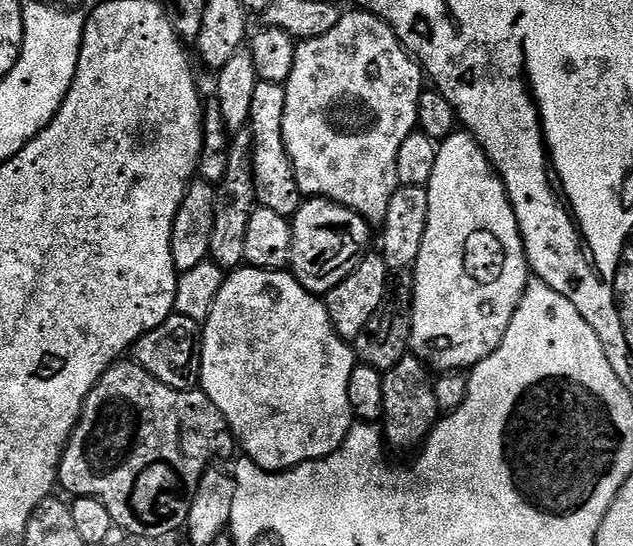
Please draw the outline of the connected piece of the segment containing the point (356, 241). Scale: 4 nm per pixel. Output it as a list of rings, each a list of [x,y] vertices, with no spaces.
[[[308,198],[300,202],[299,212],[291,219],[293,229],[293,249],[289,270],[305,290],[320,297],[341,285],[353,269],[357,269],[360,259],[372,250],[372,224],[353,209],[335,203],[332,199]]]

